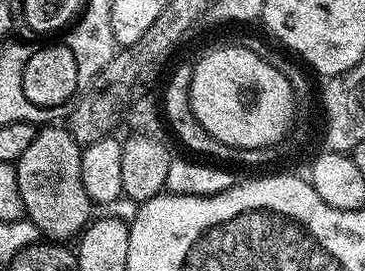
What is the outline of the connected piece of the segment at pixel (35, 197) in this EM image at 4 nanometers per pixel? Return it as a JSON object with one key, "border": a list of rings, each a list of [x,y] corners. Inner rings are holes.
{"border":[[[42,127],[35,132],[32,143],[24,155],[16,163],[18,189],[20,199],[25,209],[25,216],[34,224],[39,234],[43,238],[49,239],[54,243],[66,243],[71,239],[77,238],[82,230],[90,224],[92,220],[92,202],[88,191],[84,191],[84,183],[80,179],[80,159],[82,149],[77,141],[74,140],[69,128],[54,129],[58,127]]]}

